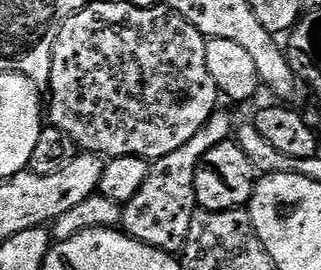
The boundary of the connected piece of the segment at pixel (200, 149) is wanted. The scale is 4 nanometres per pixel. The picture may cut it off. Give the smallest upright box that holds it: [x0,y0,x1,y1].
[121,109,235,253]

